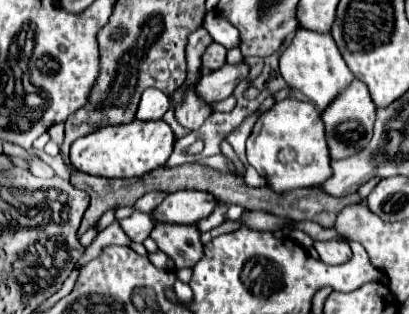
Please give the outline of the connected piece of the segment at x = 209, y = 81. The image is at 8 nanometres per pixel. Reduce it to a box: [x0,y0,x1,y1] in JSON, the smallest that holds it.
[196,61,250,105]

